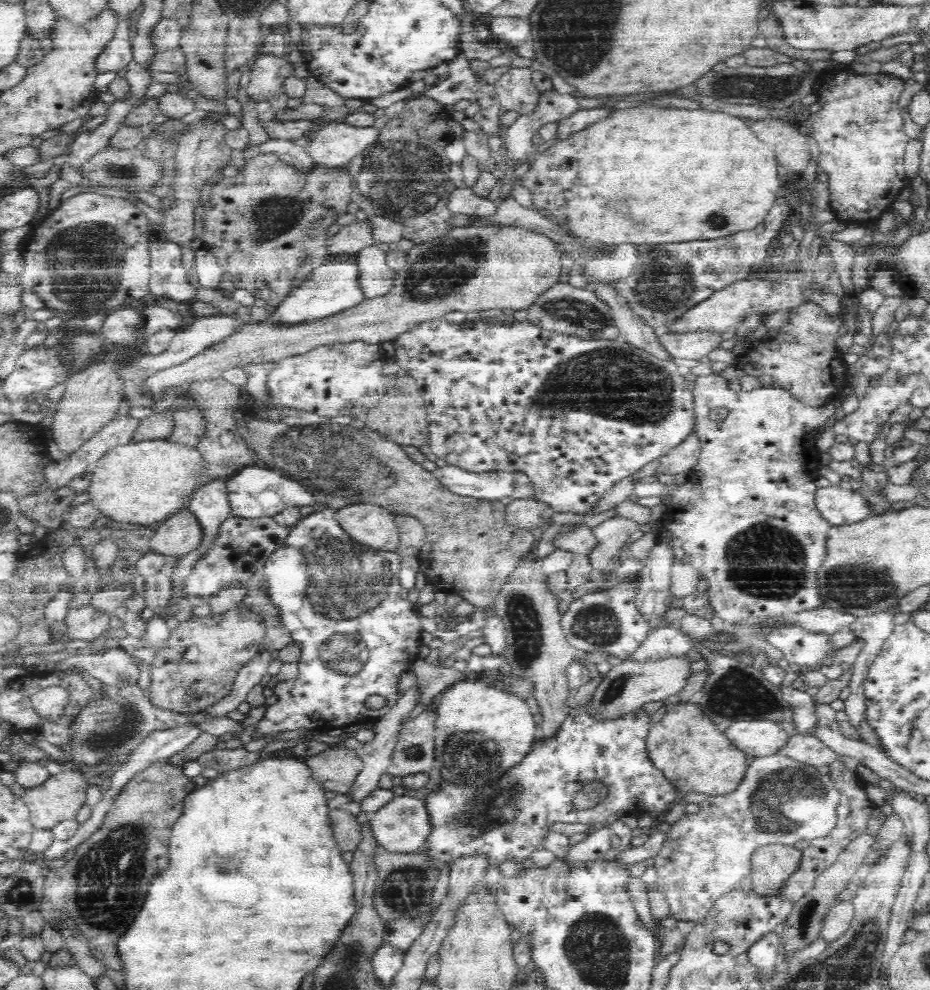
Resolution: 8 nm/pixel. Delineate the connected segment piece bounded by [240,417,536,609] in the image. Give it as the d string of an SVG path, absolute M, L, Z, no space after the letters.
M243 417L240 431L266 466L296 479L307 492L317 493L315 504L320 508L335 511L351 504L368 503L384 507L394 516L418 519L425 530L424 546L418 556L420 572L428 576L429 586L441 597L458 594L475 607L489 608L518 558L535 547L536 540L530 531L507 524L505 505L499 499L454 494L442 486L434 472L414 462L403 445L378 431L338 423L289 426L282 421L254 417Z

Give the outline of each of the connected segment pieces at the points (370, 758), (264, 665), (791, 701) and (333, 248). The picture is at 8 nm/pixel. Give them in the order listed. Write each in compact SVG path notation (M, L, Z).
M414 688L409 689L402 694L396 705L383 716L380 716L374 721L375 738L371 742L360 744L356 748L356 754L363 761L362 770L356 776L354 784L350 787L350 790L346 793L348 799L352 802L360 802L364 800L371 792L374 792L378 788L378 780L382 778L382 774L386 773L391 763L391 755L396 747L396 740L398 732L402 728L401 721L417 706L418 692Z
M266 650L258 653L247 665L240 668L232 691L220 702L208 706L203 713L209 718L224 717L237 710L252 688L259 686L262 678L268 674L268 665L272 662L272 656Z
M782 683L776 687L776 691L784 698L786 704L794 707L796 711L796 716L794 716L796 730L792 734L808 732L808 728L812 728L812 725L816 723L813 697L798 688L792 688L792 685L784 686Z
M357 222L341 228L338 234L328 238L326 252L328 256L350 257L362 248L376 244L371 229L363 222Z

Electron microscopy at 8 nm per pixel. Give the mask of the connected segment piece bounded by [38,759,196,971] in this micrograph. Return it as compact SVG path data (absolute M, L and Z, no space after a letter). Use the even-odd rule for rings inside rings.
M167 759L148 764L146 768L135 773L116 794L102 826L86 842L74 849L73 858L64 866L50 870L44 878L43 899L38 908L42 911L42 916L47 922L56 926L58 910L65 908L65 912L69 912L70 916L78 921L86 937L88 949L92 952L91 956L105 968L121 970L120 960L116 956L116 940L128 928L128 922L132 922L132 914L136 914L138 908L142 906L144 894L154 874L158 870L164 870L164 866L168 866L166 854L172 834L171 827L183 814L181 803L184 796L192 792L195 787L196 784L184 776L181 767L173 765Z

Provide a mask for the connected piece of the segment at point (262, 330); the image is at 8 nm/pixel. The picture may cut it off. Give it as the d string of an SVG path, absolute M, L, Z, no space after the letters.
M464 226L451 228L439 238L416 243L406 252L406 265L394 274L392 286L380 296L365 297L356 306L340 310L336 314L318 318L318 320L299 325L276 327L268 323L244 324L237 334L230 336L226 342L204 350L202 354L186 360L182 364L157 371L146 380L147 386L153 390L153 396L160 399L161 389L179 387L188 380L206 380L206 378L221 378L222 373L230 368L250 364L250 362L278 362L286 356L302 354L316 346L330 345L336 342L351 342L364 340L370 344L382 344L395 340L396 336L407 332L420 321L442 318L448 312L482 312L490 308L512 308L512 310L527 309L532 306L539 296L549 288L560 283L562 268L567 265L565 252L554 240L544 234L530 231L518 226Z

